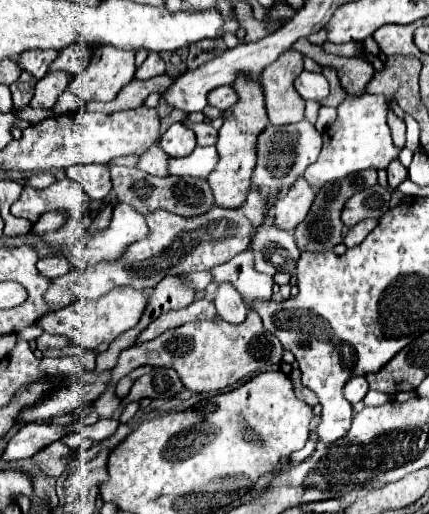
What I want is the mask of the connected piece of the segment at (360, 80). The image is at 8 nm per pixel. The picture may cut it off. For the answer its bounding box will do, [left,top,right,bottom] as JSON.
[291,39,375,95]

